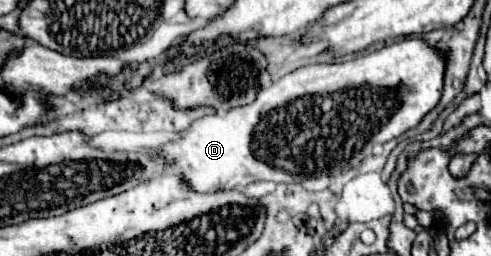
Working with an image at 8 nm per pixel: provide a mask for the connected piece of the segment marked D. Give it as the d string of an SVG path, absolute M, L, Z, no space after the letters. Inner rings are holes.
M403 39L401 43L387 45L345 63L307 65L281 77L273 85L259 89L255 101L249 105L233 107L225 115L215 113L193 121L181 139L165 143L159 151L155 151L155 155L179 169L185 179L185 187L197 193L241 189L253 181L299 183L313 175L337 173L369 157L373 145L391 141L415 127L425 113L439 103L443 73L443 55L419 39ZM319 99L327 101L323 109L315 103Z

